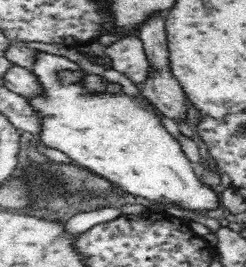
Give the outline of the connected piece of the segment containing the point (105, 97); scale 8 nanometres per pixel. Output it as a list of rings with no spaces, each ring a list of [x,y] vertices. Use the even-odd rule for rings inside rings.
[[[36,50],[31,72],[37,77],[41,91],[24,98],[32,106],[32,110],[40,116],[42,131],[40,131],[40,137],[38,135],[36,137],[40,139],[40,143],[54,149],[55,152],[66,153],[74,163],[92,169],[98,175],[122,187],[127,193],[149,200],[150,206],[153,206],[156,211],[171,206],[207,211],[216,210],[219,207],[218,195],[210,186],[198,179],[194,164],[187,159],[178,140],[160,123],[162,111],[160,112],[154,104],[150,102],[148,105],[135,104],[124,99],[124,95],[120,97],[120,95],[110,95],[108,91],[86,89],[82,85],[86,77],[84,71],[78,65],[74,65],[70,59],[60,55]],[[72,71],[78,77],[74,83],[72,83]]]

